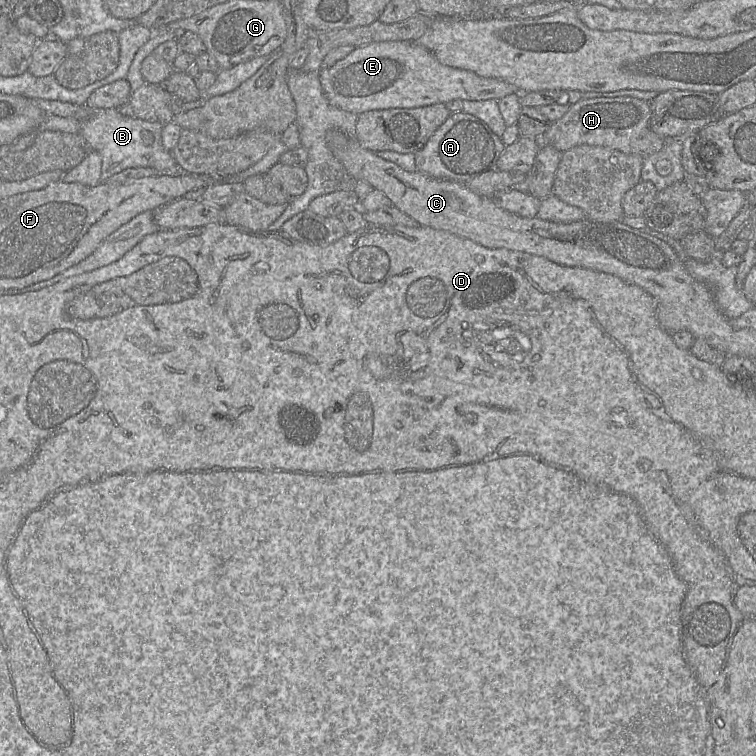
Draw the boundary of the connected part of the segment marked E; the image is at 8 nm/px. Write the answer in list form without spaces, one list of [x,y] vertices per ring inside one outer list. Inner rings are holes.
[[[414,41],[373,42],[357,47],[332,67],[321,69],[318,75],[329,103],[356,115],[370,110],[445,104],[455,99],[499,101],[518,91],[506,81],[443,65],[430,50]]]

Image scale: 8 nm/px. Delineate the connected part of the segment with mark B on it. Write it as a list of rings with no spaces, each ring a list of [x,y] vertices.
[[[93,108],[91,115],[80,123],[81,134],[89,144],[90,151],[94,150],[102,157],[101,182],[134,167],[150,167],[160,175],[179,176],[186,173],[163,146],[161,135],[164,123],[160,121],[142,120],[117,108]]]

